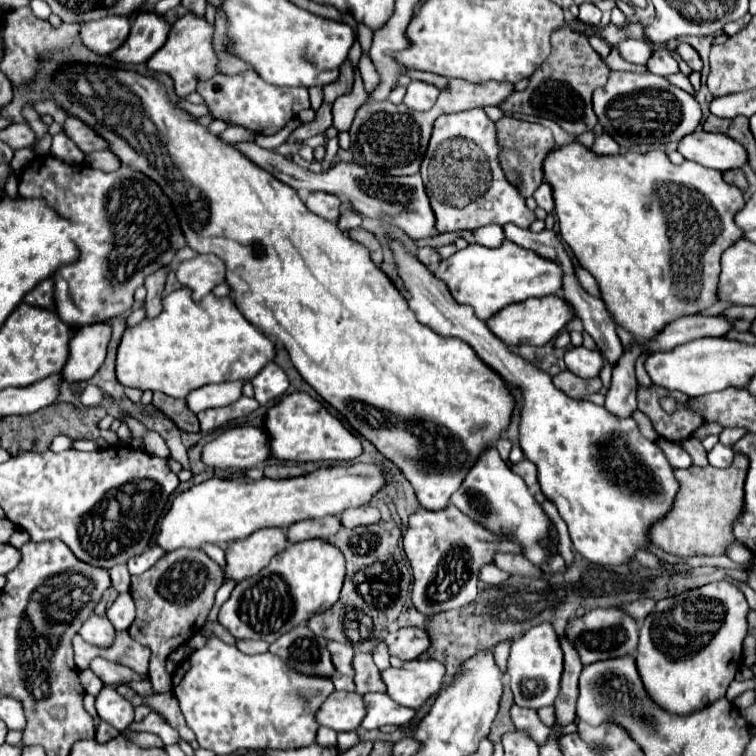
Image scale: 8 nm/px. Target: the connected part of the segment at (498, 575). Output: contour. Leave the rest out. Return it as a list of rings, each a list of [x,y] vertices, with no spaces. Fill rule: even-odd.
[[[487,563],[485,567],[479,569],[479,579],[483,583],[487,583],[487,585],[499,585],[499,583],[503,583],[509,577],[511,577],[511,573],[505,573],[505,571],[497,569],[495,563]]]

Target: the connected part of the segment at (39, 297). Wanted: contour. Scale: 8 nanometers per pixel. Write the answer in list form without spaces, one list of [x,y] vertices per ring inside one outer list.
[[[45,279],[45,281],[41,281],[37,287],[33,287],[33,289],[25,295],[23,303],[53,311],[53,309],[55,309],[55,303],[53,303],[53,279]]]

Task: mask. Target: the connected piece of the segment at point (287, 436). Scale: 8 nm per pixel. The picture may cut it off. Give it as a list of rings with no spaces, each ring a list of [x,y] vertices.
[[[305,391],[285,395],[267,411],[265,429],[271,437],[271,453],[283,461],[353,461],[363,453],[361,441]]]

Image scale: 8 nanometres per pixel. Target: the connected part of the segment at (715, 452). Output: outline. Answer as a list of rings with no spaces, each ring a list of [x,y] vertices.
[[[717,443],[717,445],[709,451],[709,465],[725,469],[725,467],[729,467],[729,465],[733,463],[733,457],[735,457],[735,453],[733,453],[731,447],[725,447],[725,445]]]

